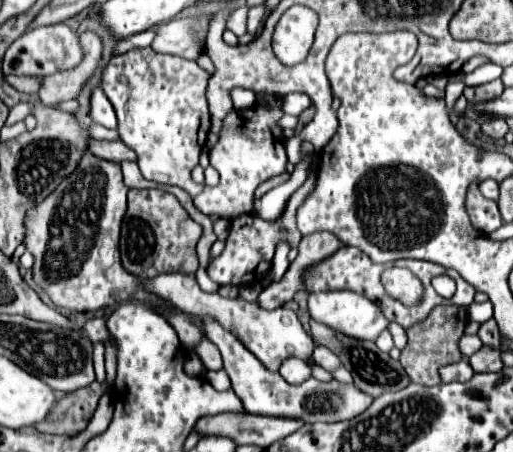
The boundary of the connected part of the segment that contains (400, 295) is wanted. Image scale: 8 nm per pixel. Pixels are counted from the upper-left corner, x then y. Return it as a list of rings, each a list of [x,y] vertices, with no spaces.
[[[389,267],[383,273],[383,287],[393,299],[401,301],[407,307],[417,305],[423,297],[421,281],[409,269],[403,269],[403,267]]]

